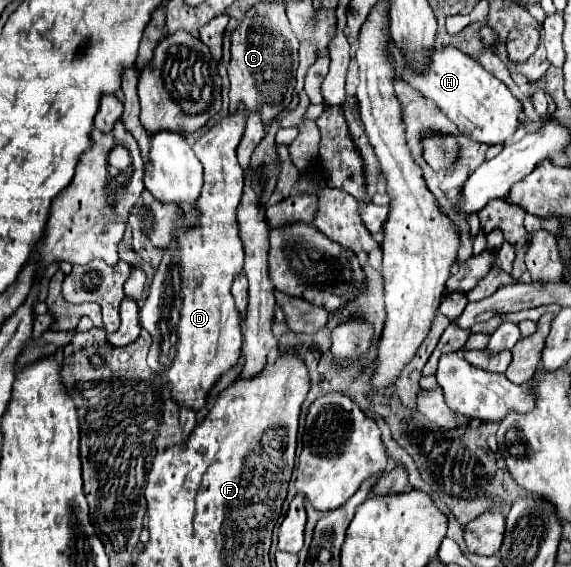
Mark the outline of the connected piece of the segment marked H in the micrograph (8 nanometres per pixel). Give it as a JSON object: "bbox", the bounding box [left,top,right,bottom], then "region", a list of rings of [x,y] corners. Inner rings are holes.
{"bbox":[402,46,522,146],"region":[[[452,46],[434,50],[432,64],[426,74],[418,74],[402,66],[402,78],[410,82],[414,90],[420,90],[426,98],[434,100],[466,138],[490,146],[502,146],[518,130],[522,114],[520,100],[512,96],[504,82],[500,82],[496,76],[486,72],[476,60]]]}

